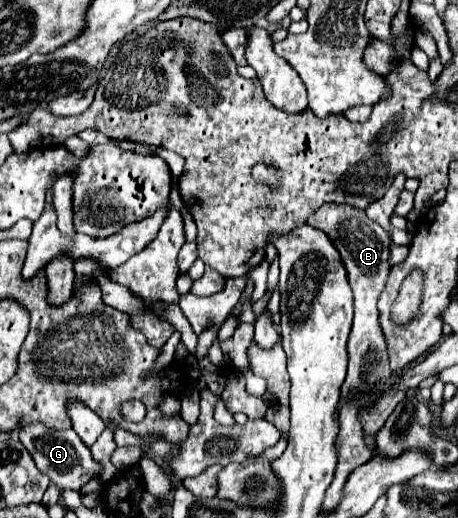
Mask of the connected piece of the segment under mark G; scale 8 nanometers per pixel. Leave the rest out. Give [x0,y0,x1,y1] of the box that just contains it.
[19,425,99,491]

